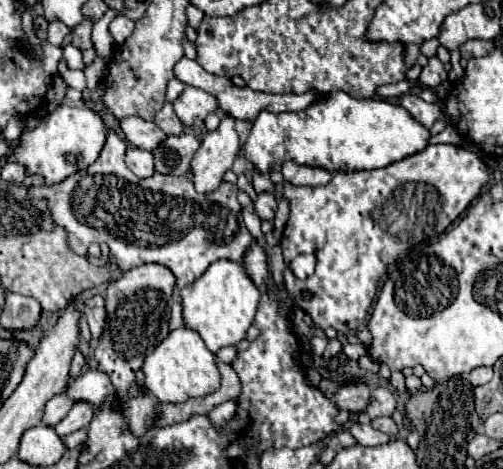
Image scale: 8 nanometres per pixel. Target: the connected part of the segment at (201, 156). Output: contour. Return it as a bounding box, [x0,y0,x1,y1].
[191,115,241,193]

